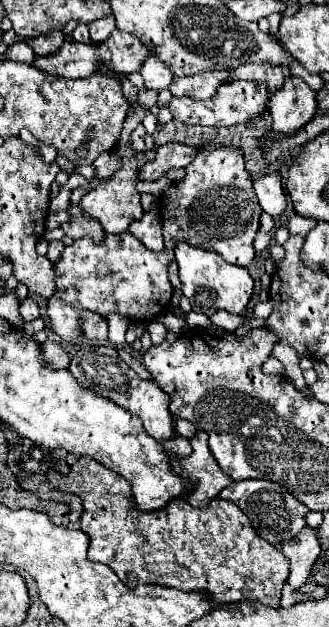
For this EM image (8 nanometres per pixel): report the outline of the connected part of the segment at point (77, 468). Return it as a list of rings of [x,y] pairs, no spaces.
[[[80,456],[70,466],[70,472],[66,476],[60,474],[58,470],[48,470],[46,478],[52,480],[52,488],[62,492],[74,492],[82,498],[84,514],[80,520],[80,530],[84,530],[90,536],[88,560],[102,562],[114,568],[118,578],[128,588],[136,588],[142,582],[144,584],[150,582],[184,592],[202,590],[208,592],[210,598],[220,604],[240,602],[240,600],[260,600],[262,604],[272,608],[280,606],[280,592],[288,578],[288,560],[282,556],[278,548],[274,548],[256,534],[250,520],[236,504],[230,504],[228,500],[222,498],[214,498],[202,510],[202,508],[192,508],[182,498],[174,498],[156,512],[140,512],[136,508],[136,502],[132,500],[132,490],[128,480],[124,480],[110,468],[104,468],[102,464],[96,464],[96,460],[88,460],[88,456]]]

